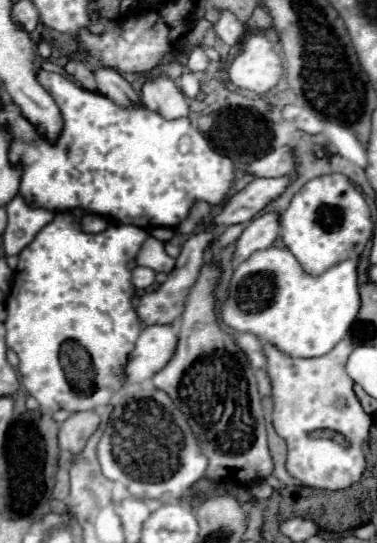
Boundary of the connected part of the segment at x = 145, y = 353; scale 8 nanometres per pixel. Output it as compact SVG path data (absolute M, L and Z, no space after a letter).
M172 323L144 327L128 359L126 385L142 383L158 373L172 359L172 353L176 353L176 337L178 333Z

